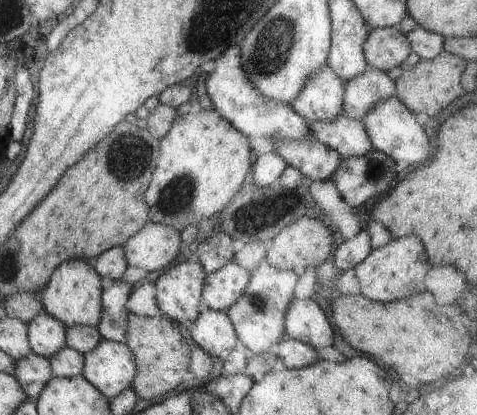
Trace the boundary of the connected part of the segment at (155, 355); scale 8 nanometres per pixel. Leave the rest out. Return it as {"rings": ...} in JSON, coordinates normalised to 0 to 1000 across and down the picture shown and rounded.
{"rings":[[[270,754],[260,827],[275,841],[285,872],[285,899],[273,930],[287,947],[289,959],[296,961],[333,959],[333,954],[342,954],[342,949],[350,949],[350,945],[358,945],[363,935],[375,930],[390,908],[400,911],[415,930],[423,930],[426,916],[434,911],[447,882],[442,855],[421,836],[405,836],[398,843],[369,778],[342,757],[310,764]]]}

